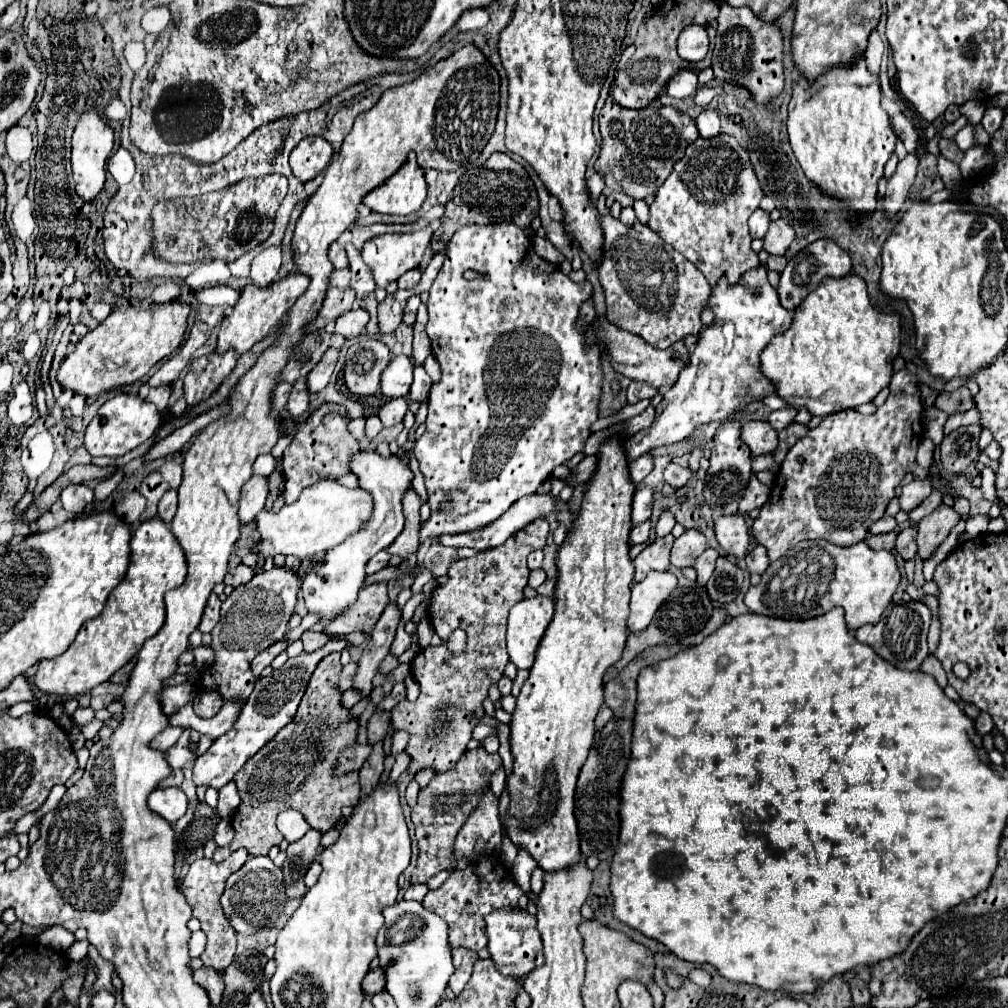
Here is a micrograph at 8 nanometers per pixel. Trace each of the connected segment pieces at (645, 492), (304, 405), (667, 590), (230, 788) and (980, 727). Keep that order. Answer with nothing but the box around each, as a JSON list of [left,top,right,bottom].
[[632,486,654,524],[288,378,310,416],[628,572,676,630],[218,782,240,820],[974,712,994,736]]

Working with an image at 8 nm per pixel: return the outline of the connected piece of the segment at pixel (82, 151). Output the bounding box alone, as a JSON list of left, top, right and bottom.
[72,110,114,202]

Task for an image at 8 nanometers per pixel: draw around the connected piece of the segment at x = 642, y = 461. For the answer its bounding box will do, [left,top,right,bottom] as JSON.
[630,454,654,484]

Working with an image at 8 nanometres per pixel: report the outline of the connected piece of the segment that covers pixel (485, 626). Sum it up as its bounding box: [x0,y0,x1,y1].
[392,518,548,776]

